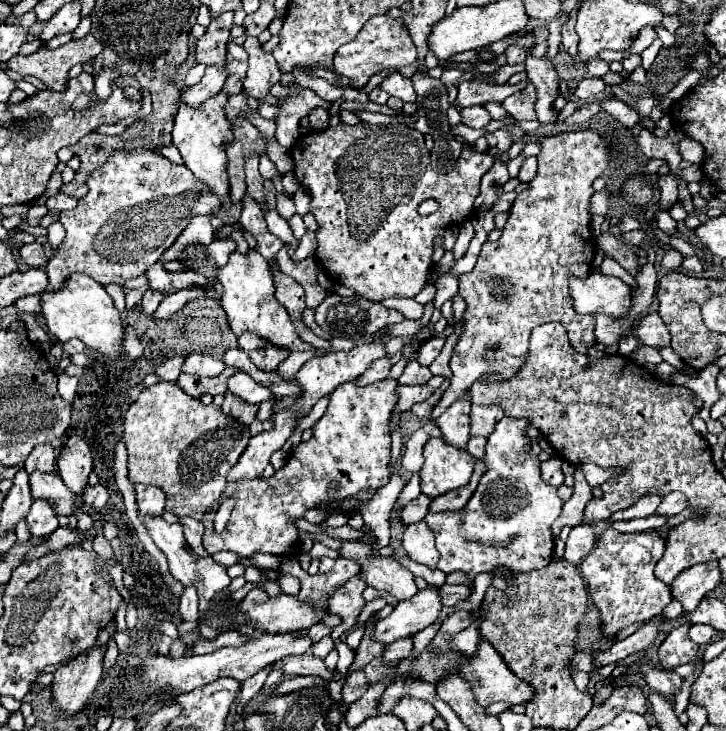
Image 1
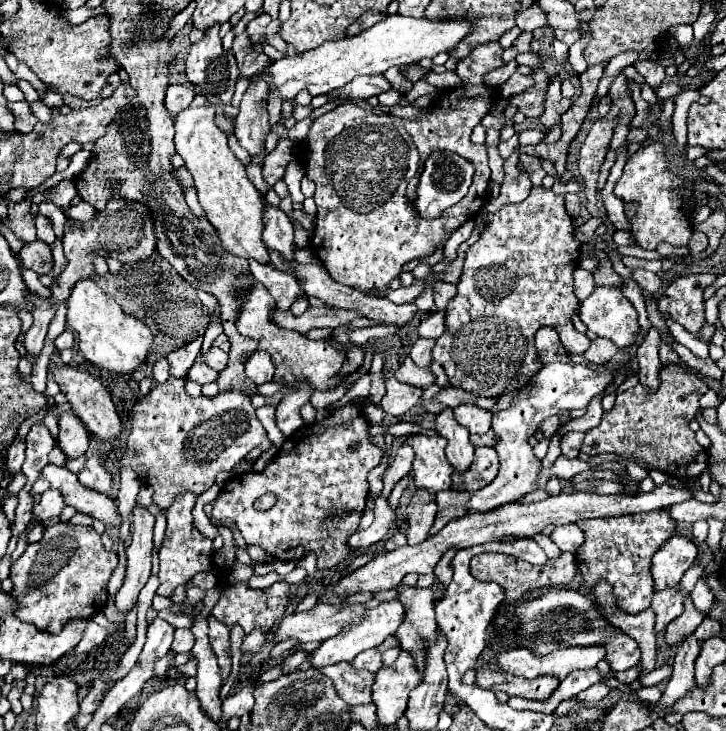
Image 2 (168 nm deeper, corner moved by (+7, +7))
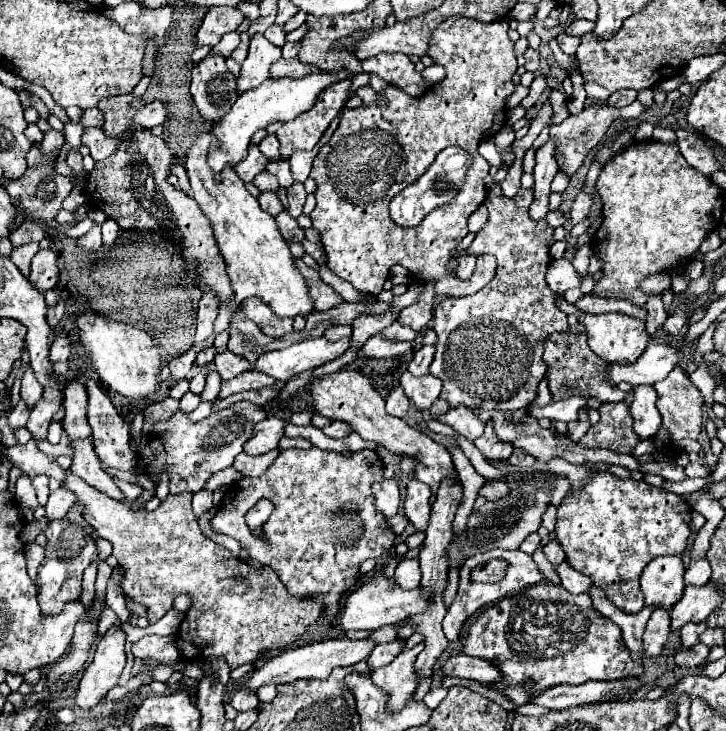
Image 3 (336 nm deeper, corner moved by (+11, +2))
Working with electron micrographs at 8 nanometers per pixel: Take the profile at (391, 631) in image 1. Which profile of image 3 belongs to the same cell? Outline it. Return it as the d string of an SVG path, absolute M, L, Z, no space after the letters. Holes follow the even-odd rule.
M337 638L337 640L307 644L307 646L301 646L301 648L289 648L289 650L283 650L283 652L271 656L263 664L259 664L255 668L255 672L251 674L251 678L245 682L245 688L249 692L257 692L265 684L279 686L279 684L291 684L295 680L307 680L307 678L325 680L325 678L329 678L329 674L335 666L353 666L353 664L369 658L371 650L373 650L373 642L369 642L369 640L355 642L355 640L349 640L349 638Z

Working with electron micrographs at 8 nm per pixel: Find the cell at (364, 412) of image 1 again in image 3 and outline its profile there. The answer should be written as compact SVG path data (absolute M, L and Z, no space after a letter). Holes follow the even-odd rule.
M289 448L279 454L279 458L267 468L265 474L257 478L243 476L239 482L233 482L227 488L217 508L217 514L211 520L211 528L219 534L235 538L243 548L249 550L249 556L253 560L273 566L277 576L289 590L289 594L321 596L325 606L325 618L333 622L341 608L341 598L347 592L351 592L351 588L357 584L361 576L359 574L361 562L367 558L381 558L395 544L397 534L387 526L387 520L381 518L373 506L371 486L381 480L383 480L383 462L375 450L359 450L345 456L339 452L327 452L319 448L311 450ZM261 498L271 500L275 508L269 520L263 524L265 538L255 538L245 524L245 514Z

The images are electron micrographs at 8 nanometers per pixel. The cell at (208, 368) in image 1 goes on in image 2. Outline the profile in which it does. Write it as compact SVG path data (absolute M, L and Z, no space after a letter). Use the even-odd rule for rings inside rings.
M211 347L207 353L201 353L199 359L201 359L205 365L209 365L211 369L215 369L215 371L223 371L229 357L227 357L227 353L223 353L221 349Z

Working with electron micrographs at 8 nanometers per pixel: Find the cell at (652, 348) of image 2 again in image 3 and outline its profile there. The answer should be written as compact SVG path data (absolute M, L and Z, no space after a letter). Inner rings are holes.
M635 386L631 416L633 416L633 430L639 436L639 440L655 438L655 434L661 428L661 414L655 402L657 402L657 392L653 386Z

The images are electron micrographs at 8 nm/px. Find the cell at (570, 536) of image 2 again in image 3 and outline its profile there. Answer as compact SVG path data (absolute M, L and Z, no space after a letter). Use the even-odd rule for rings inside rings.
M551 540L549 544L545 544L543 552L545 552L545 556L547 556L547 560L551 564L561 564L565 560L565 552L563 552L563 548L561 548L561 544L557 540Z

